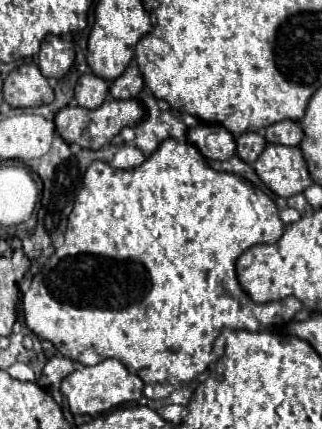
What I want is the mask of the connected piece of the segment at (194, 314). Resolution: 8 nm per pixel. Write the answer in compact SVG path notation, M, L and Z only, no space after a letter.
M165 139L159 145L159 149L149 159L143 161L143 165L129 169L129 171L113 169L105 161L95 161L95 163L91 163L91 167L87 169L87 173L83 177L83 187L81 187L81 191L75 199L73 211L69 215L63 247L59 247L47 259L47 263L43 265L45 271L41 267L41 271L31 281L31 287L23 295L25 323L37 337L49 339L57 347L59 353L63 353L65 357L69 357L73 361L79 361L81 365L97 365L101 359L113 357L113 359L119 359L127 369L133 369L135 375L139 375L141 371L151 371L149 375L141 377L143 383L171 383L171 385L189 383L191 379L201 375L211 363L215 363L223 357L223 349L225 349L223 333L227 333L231 329L275 331L275 329L287 325L293 319L293 315L301 309L301 301L295 297L287 297L287 299L271 301L271 303L263 303L263 305L253 303L251 297L241 289L241 285L237 281L237 273L233 271L237 257L243 251L247 251L249 247L257 245L257 243L277 243L279 237L283 235L283 231L285 231L285 225L279 219L279 209L269 195L265 195L261 189L253 187L243 177L237 177L235 173L221 173L221 171L211 169L205 163L199 149L191 143L181 143L177 139Z

